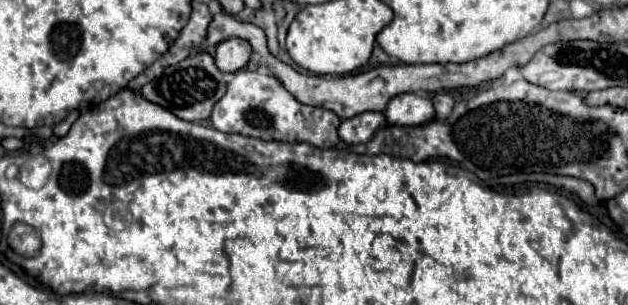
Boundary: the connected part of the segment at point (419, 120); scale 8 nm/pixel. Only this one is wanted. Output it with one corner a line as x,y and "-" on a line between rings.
405,93
389,100
385,108
387,124
397,126
421,126
435,116
433,104
429,96
419,96
415,93

